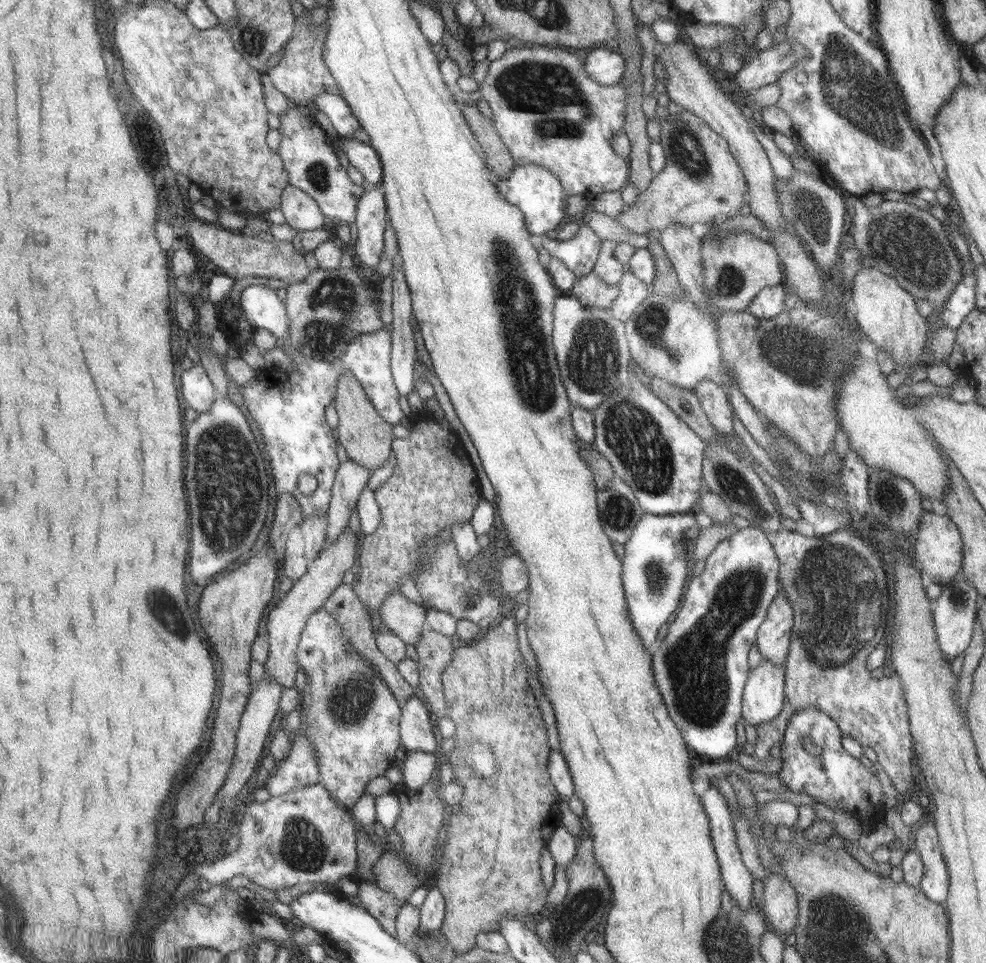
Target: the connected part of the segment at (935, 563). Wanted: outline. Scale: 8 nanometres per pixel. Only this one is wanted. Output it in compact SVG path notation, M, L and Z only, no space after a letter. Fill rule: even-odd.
M931 512L924 514L919 530L913 537L916 539L913 544L916 563L919 564L920 571L925 572L931 582L943 586L950 583L960 573L962 567L962 537L958 527L948 515L943 512L940 515Z

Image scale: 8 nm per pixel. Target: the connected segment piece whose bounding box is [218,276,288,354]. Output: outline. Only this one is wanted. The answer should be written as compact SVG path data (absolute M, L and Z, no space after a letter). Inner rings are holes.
M253 277L235 279L230 294L223 300L219 308L219 332L223 332L230 339L230 346L240 350L240 354L247 351L253 335L254 326L248 322L240 304L241 292L250 285L262 285L271 289L287 288L287 282L273 278Z

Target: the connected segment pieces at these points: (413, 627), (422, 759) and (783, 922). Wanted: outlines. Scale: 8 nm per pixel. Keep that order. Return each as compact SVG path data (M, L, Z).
M398 589L385 598L379 613L382 624L406 644L419 642L427 628L427 610L404 597Z
M407 751L399 766L402 771L402 784L414 791L436 777L436 756L434 753Z
M771 873L763 882L761 911L772 930L784 937L799 924L799 898L791 882L780 873Z

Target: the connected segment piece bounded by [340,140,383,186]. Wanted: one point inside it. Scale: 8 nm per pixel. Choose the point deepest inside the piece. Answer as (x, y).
(363, 157)

